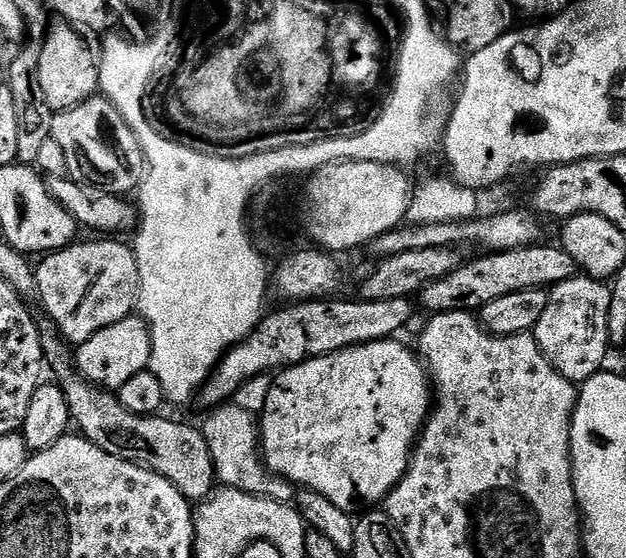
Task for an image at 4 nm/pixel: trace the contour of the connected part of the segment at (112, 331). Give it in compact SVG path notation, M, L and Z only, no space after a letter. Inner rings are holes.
M130 316L95 332L91 340L80 343L75 350L75 366L82 378L101 387L102 390L116 392L121 389L135 372L149 369L151 360L151 332L145 319Z

